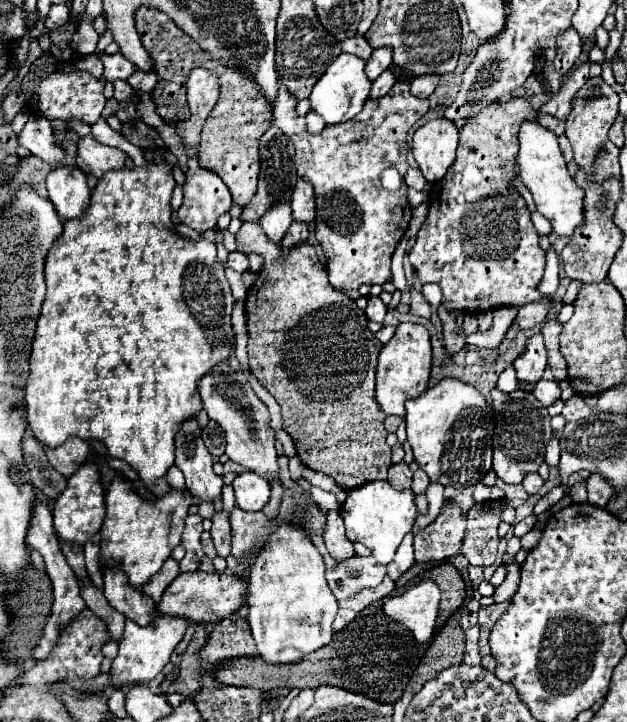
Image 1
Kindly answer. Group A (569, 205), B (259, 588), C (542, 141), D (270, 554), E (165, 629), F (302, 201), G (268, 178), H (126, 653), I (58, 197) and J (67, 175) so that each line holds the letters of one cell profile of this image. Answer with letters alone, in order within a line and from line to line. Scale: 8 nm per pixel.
A C
B D
E H
F
G
I J

